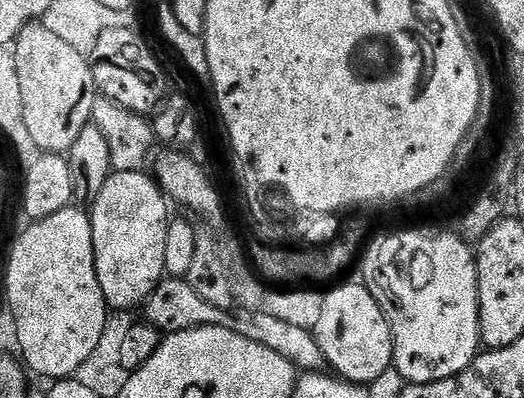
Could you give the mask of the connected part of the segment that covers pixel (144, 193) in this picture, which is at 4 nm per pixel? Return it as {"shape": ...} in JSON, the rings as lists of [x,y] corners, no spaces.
{"shape":[[[114,171],[103,182],[103,186],[94,195],[91,207],[88,209],[89,239],[93,245],[93,269],[99,278],[99,290],[103,290],[103,298],[110,309],[135,308],[144,305],[145,299],[160,284],[166,275],[165,270],[165,220],[166,197],[156,181],[150,176],[144,176],[144,171],[119,172]]]}

